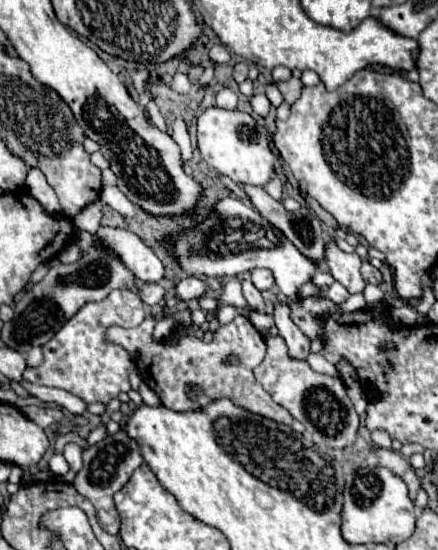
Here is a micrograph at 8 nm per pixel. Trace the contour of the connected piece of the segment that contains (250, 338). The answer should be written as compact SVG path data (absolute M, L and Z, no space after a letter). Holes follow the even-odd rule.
M239 315L229 325L221 325L211 343L203 343L197 337L183 337L183 339L179 339L177 345L171 345L167 341L155 343L151 337L155 323L157 323L155 317L147 317L141 325L133 327L133 329L111 327L107 331L107 339L125 347L135 357L135 363L143 375L143 381L161 397L161 403L167 409L199 411L201 407L209 405L211 401L225 397L255 415L261 415L261 417L267 417L267 419L273 419L273 421L285 423L285 425L293 423L293 417L289 415L289 411L285 411L281 405L277 405L271 399L271 395L257 383L257 379L253 375L253 367L257 363L261 363L267 347L265 347L263 337L259 335L259 331L251 325L251 321L247 317ZM229 355L239 355L241 363L235 367L227 367L223 363L223 359ZM187 383L197 383L201 387L201 395L193 401L187 399Z

